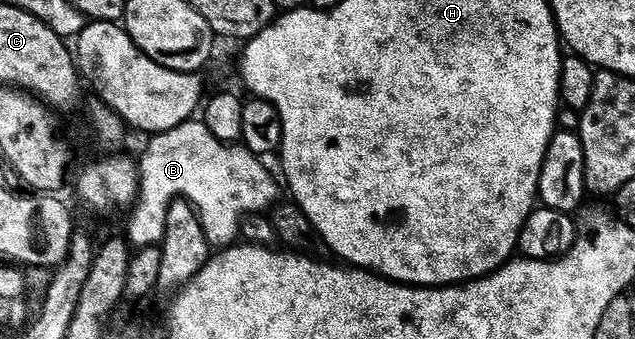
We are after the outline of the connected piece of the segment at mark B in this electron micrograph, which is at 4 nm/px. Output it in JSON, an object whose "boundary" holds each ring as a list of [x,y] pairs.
{"boundary":[[[203,120],[184,121],[147,140],[138,157],[138,189],[126,231],[129,247],[159,243],[166,224],[166,208],[176,198],[186,199],[198,212],[209,247],[223,248],[237,241],[242,215],[267,211],[281,197],[275,176],[257,155],[242,144],[218,140]]]}

